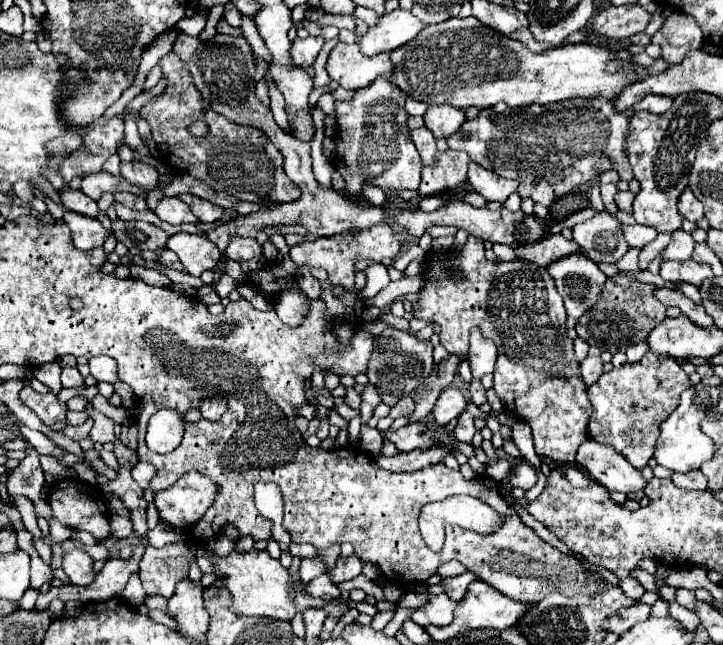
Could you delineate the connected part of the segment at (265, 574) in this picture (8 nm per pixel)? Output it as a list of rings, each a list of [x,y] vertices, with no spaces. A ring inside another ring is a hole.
[[[201,547],[201,555],[209,557],[209,561],[215,567],[215,573],[223,573],[225,587],[233,595],[233,611],[237,615],[249,615],[249,617],[271,617],[271,619],[281,619],[281,621],[291,621],[295,613],[305,613],[307,609],[325,609],[329,617],[341,619],[347,613],[347,601],[335,599],[335,601],[325,601],[321,597],[311,597],[305,593],[303,585],[295,585],[291,573],[277,561],[271,559],[267,551],[249,551],[239,555],[233,551],[229,557],[219,559],[215,557],[207,547]],[[291,589],[295,589],[295,597],[291,595]]]

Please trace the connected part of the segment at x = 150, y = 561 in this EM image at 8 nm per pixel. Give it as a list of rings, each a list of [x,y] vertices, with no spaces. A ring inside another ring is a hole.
[[[189,539],[163,545],[161,549],[147,547],[139,563],[139,577],[147,595],[173,597],[175,583],[181,575],[187,575],[189,561],[195,559],[195,547]]]

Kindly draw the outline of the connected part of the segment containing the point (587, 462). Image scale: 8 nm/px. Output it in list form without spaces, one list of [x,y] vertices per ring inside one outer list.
[[[587,439],[587,441],[579,447],[579,451],[577,451],[577,465],[579,465],[579,467],[585,467],[587,473],[589,473],[597,483],[601,483],[605,489],[609,489],[609,491],[621,491],[621,493],[629,495],[629,493],[635,493],[635,491],[643,491],[643,489],[647,487],[647,481],[645,481],[645,477],[641,475],[641,471],[635,469],[623,455],[619,455],[617,451],[613,451],[613,447],[601,445],[601,443],[591,441],[591,439]]]

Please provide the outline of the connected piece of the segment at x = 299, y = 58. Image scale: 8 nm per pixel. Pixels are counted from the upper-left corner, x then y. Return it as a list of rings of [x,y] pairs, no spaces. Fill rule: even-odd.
[[[323,37],[295,39],[293,41],[293,59],[299,63],[299,67],[307,69],[315,63],[315,57],[319,55],[321,47],[323,47]]]

